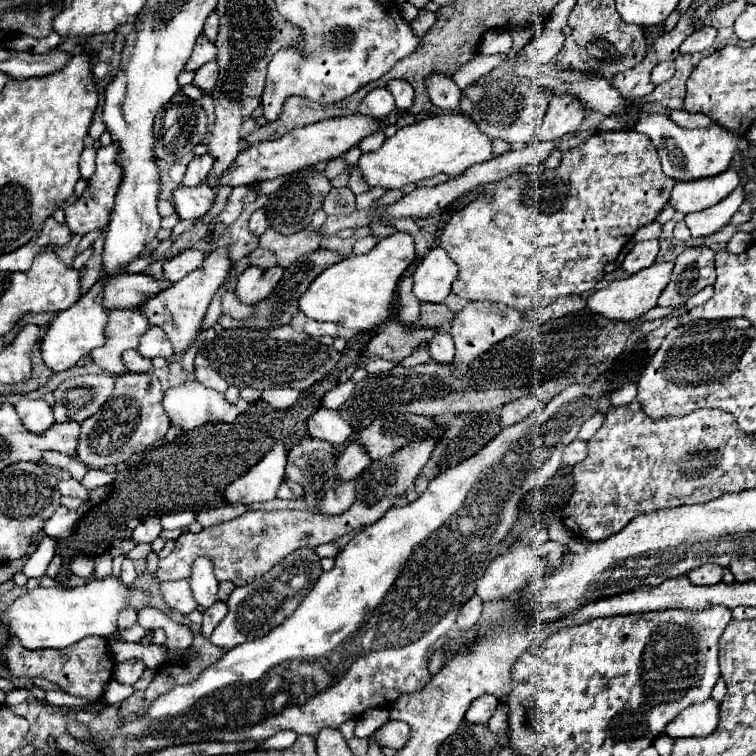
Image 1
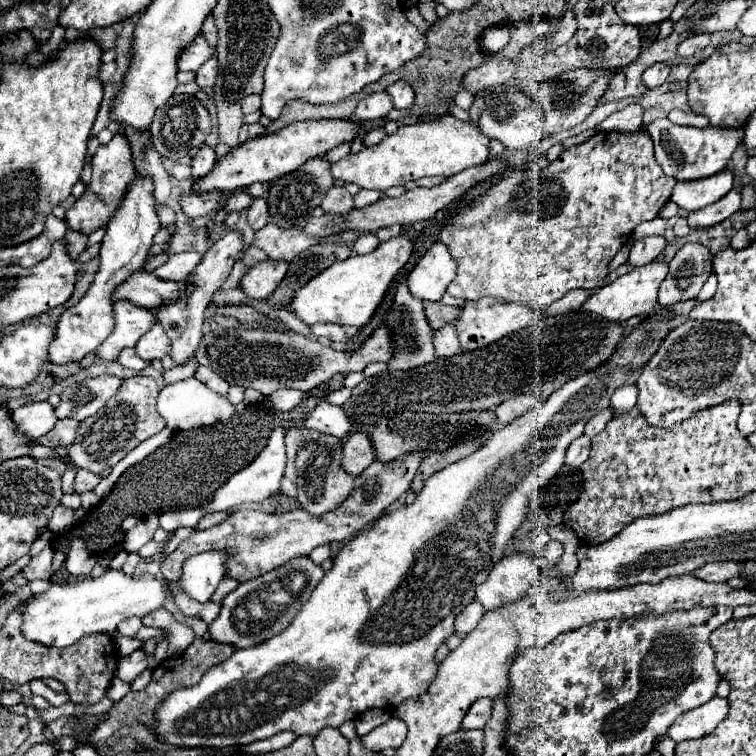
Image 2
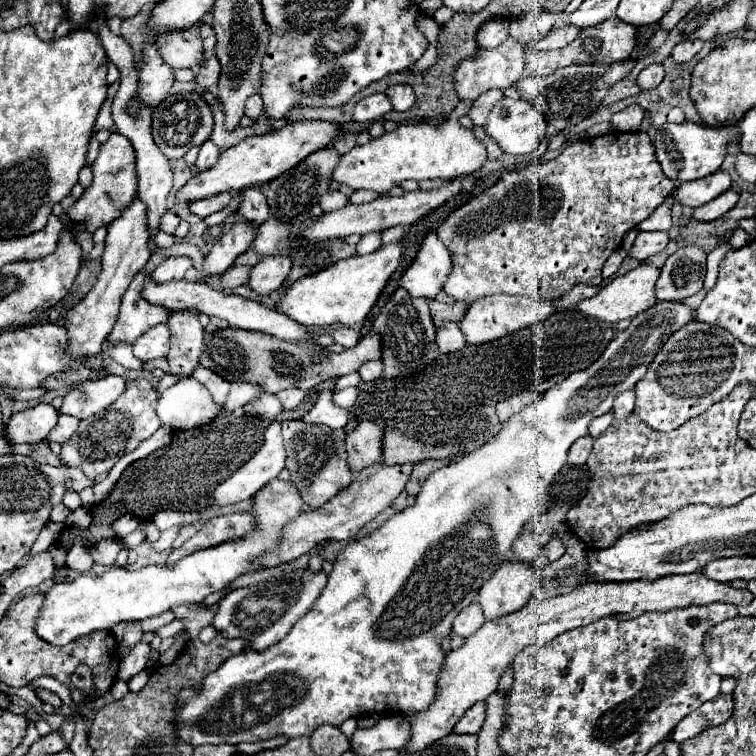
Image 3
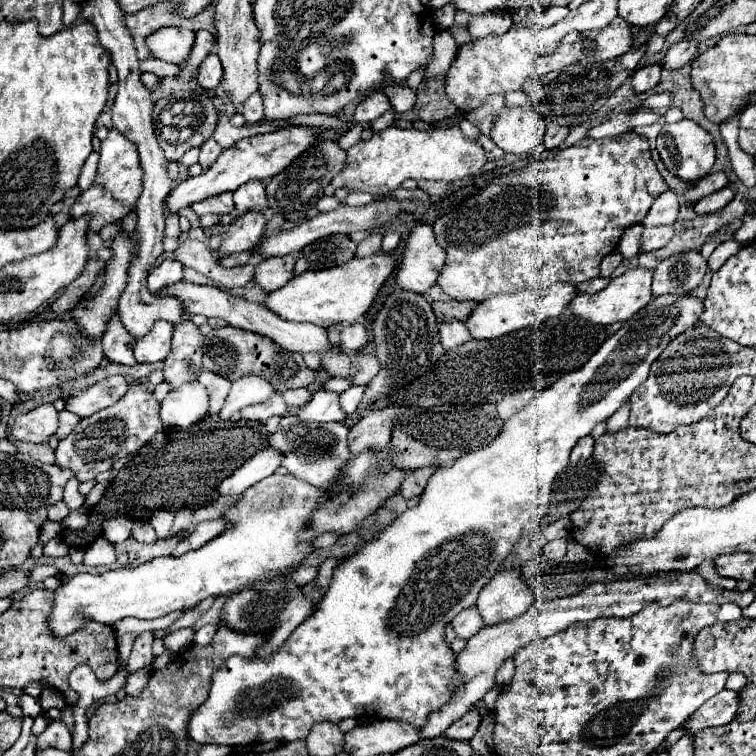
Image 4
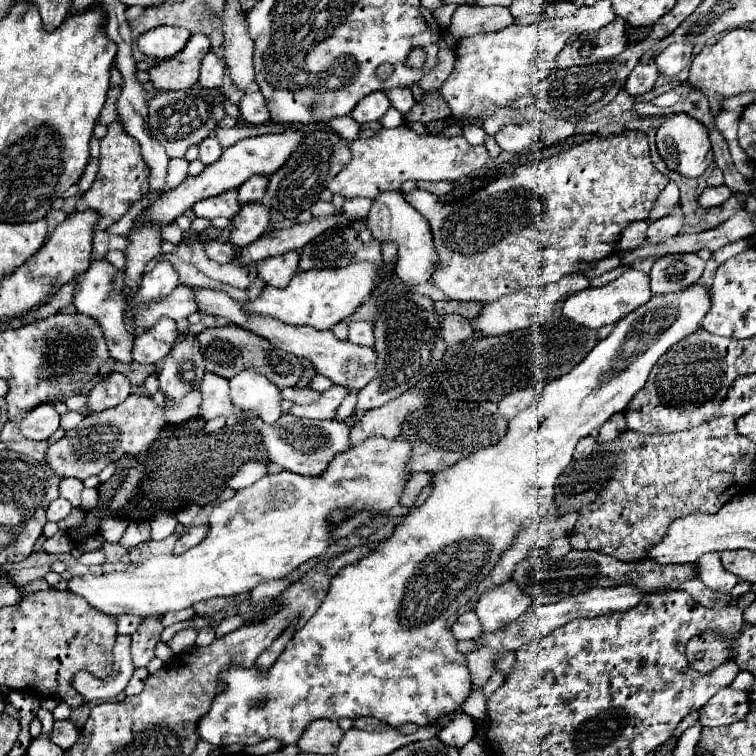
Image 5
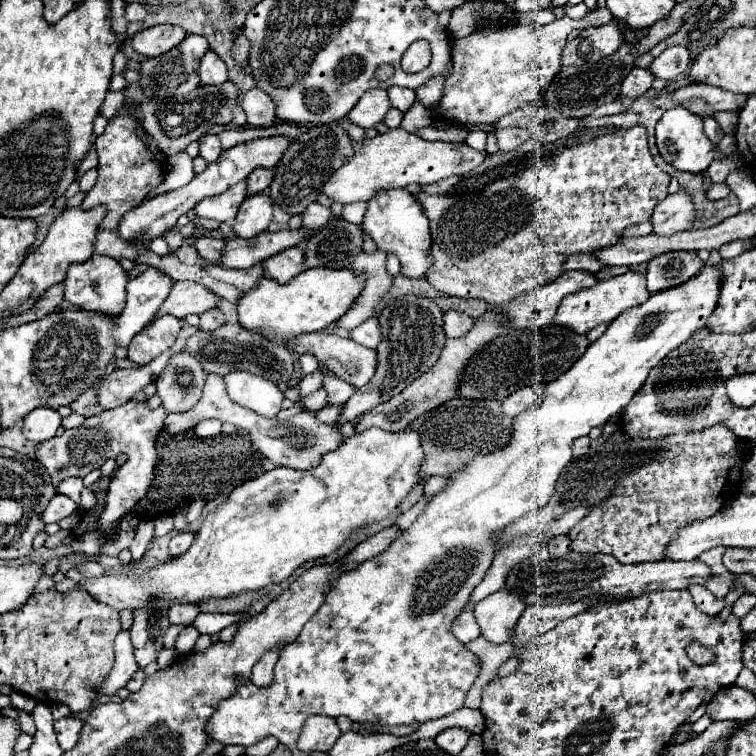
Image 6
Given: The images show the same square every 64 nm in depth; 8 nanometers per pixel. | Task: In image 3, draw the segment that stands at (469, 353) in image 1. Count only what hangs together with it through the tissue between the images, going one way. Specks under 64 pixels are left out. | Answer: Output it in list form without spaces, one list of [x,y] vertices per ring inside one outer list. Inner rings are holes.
[[[496,294],[496,296],[486,296],[482,300],[476,300],[472,304],[468,304],[468,310],[460,322],[460,330],[464,332],[466,344],[484,344],[484,342],[492,342],[498,340],[510,332],[516,332],[524,326],[536,324],[546,320],[548,316],[552,316],[556,312],[554,308],[554,300],[546,300],[546,302],[532,302],[528,298],[522,296],[506,296],[506,294]]]

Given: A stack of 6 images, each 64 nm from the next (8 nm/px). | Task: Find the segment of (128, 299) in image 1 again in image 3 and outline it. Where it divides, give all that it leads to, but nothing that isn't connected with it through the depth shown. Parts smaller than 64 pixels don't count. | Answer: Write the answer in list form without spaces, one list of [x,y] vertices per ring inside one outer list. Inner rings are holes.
[[[146,276],[144,280],[144,288],[142,288],[142,296],[144,300],[152,302],[152,304],[160,304],[168,310],[188,310],[188,308],[196,308],[198,312],[206,314],[206,316],[218,316],[230,322],[230,326],[234,328],[242,328],[242,330],[258,330],[258,332],[266,332],[272,334],[276,338],[282,340],[310,340],[310,334],[304,330],[302,324],[290,320],[288,316],[270,310],[258,302],[234,296],[234,294],[222,294],[220,290],[212,288],[206,282],[188,282],[188,280],[176,280],[176,282],[164,282],[164,284],[156,284],[150,280],[150,276]]]

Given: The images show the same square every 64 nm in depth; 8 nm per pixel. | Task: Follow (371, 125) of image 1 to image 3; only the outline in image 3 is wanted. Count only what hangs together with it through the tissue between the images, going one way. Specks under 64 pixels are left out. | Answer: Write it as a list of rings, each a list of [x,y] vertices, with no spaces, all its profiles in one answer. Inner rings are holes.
[[[302,120],[302,122],[292,122],[286,124],[280,130],[262,134],[262,136],[250,136],[248,140],[242,140],[240,144],[224,150],[208,172],[202,172],[194,176],[186,186],[178,190],[178,200],[180,202],[192,202],[198,198],[208,198],[220,192],[238,192],[250,186],[258,186],[264,182],[272,182],[276,176],[288,172],[288,168],[294,168],[304,160],[308,154],[332,146],[338,138],[342,136],[342,128],[336,122],[322,122],[322,120]]]

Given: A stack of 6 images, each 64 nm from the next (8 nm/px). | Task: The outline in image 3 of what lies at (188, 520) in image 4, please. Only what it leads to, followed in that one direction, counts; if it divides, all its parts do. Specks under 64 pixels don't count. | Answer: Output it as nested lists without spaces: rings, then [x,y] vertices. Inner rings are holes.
[[[174,526],[174,528],[170,528],[170,530],[164,530],[164,532],[162,532],[162,536],[160,536],[160,540],[158,540],[158,542],[154,542],[154,544],[152,544],[152,548],[154,548],[156,552],[164,552],[164,550],[168,550],[168,548],[172,546],[172,542],[174,542],[174,538],[176,538],[178,530],[180,530],[180,526]]]

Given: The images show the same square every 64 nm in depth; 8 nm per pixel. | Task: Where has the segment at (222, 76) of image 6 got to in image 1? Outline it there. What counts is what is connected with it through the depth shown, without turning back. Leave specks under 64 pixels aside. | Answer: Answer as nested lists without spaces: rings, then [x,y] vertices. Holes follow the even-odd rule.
[[[208,62],[202,68],[196,70],[196,78],[194,78],[194,86],[200,88],[206,94],[212,94],[216,88],[216,80],[218,80],[218,64],[216,62]]]

